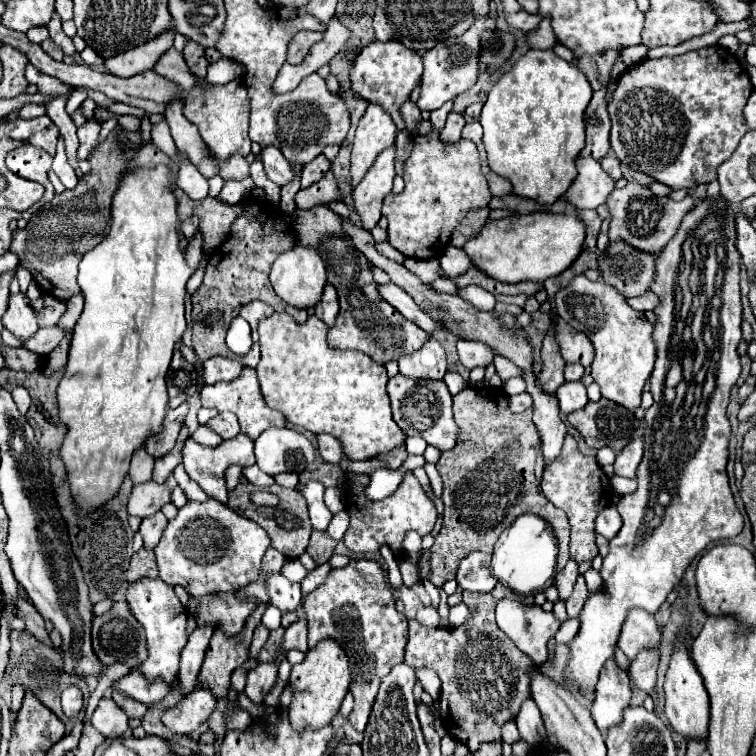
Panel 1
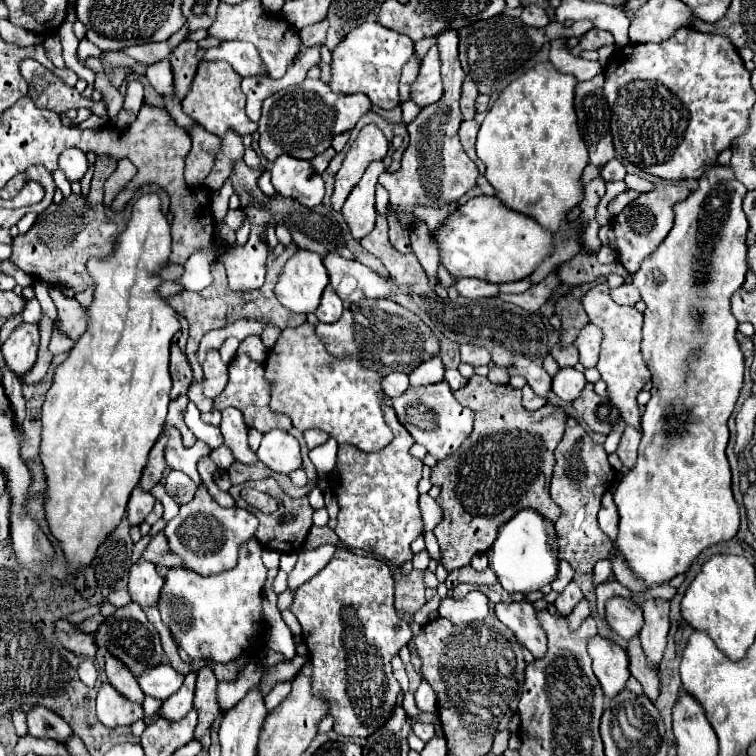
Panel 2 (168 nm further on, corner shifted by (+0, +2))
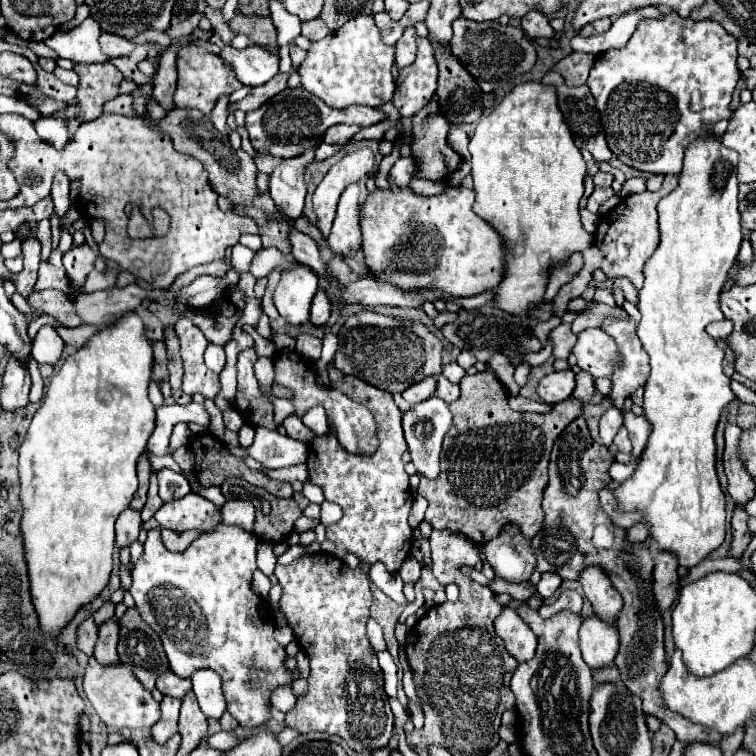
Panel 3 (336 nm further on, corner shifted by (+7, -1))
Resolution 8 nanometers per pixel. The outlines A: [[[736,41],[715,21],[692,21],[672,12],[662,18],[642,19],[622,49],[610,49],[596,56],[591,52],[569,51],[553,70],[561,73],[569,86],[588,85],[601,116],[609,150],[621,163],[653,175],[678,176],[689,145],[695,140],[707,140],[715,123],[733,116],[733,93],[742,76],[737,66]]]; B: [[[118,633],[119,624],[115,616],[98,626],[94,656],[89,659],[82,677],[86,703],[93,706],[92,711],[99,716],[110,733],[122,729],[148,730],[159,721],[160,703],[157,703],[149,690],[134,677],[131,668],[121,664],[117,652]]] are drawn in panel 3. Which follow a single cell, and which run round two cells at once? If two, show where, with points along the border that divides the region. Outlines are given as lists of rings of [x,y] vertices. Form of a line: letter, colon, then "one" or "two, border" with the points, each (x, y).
A: two, border (596, 56), (589, 69), (586, 83)
B: two, border (94, 655), (94, 658), (105, 666), (113, 666), (120, 663)

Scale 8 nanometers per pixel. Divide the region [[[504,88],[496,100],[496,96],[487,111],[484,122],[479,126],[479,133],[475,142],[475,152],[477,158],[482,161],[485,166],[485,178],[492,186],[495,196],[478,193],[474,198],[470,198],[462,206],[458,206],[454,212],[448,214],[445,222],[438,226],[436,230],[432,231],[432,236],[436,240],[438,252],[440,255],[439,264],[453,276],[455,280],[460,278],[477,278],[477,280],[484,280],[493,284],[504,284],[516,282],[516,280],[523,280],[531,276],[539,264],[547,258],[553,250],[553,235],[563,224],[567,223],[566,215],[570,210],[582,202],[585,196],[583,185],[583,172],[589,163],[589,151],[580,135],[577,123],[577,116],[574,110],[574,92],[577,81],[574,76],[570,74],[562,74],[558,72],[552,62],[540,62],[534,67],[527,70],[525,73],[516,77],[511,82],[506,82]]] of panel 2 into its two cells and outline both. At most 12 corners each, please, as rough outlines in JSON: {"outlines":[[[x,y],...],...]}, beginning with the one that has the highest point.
{"outlines":[[[540,62],[479,126],[495,197],[553,235],[585,196],[577,81]],[[478,193],[432,231],[439,264],[493,284],[531,276],[553,234]]]}

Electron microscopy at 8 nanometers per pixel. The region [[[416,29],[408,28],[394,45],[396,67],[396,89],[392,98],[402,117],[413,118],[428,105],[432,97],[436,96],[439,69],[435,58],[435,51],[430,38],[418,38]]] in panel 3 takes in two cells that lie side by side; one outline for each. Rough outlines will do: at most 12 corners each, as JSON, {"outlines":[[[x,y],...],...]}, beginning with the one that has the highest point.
{"outlines":[[[416,29],[394,45],[396,71],[409,68],[417,54]],[[417,38],[409,68],[396,71],[392,98],[413,118],[436,96],[439,69],[430,38]]]}

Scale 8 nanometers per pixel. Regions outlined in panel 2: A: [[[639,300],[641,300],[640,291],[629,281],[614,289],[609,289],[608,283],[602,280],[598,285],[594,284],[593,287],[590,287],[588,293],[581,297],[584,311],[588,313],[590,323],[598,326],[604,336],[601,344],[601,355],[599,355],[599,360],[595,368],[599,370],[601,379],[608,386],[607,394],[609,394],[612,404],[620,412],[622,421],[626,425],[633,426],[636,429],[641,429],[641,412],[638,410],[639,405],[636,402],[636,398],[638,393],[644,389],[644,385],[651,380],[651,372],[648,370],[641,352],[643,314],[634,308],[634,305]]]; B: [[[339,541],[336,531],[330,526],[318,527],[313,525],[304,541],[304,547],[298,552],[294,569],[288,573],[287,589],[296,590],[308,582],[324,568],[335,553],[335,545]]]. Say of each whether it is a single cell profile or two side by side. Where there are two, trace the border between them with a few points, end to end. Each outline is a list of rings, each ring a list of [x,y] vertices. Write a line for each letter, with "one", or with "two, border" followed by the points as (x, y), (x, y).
A: two, border (609, 289), (609, 295), (617, 303), (633, 306)
B: two, border (334, 545), (321, 544), (312, 548), (303, 547)

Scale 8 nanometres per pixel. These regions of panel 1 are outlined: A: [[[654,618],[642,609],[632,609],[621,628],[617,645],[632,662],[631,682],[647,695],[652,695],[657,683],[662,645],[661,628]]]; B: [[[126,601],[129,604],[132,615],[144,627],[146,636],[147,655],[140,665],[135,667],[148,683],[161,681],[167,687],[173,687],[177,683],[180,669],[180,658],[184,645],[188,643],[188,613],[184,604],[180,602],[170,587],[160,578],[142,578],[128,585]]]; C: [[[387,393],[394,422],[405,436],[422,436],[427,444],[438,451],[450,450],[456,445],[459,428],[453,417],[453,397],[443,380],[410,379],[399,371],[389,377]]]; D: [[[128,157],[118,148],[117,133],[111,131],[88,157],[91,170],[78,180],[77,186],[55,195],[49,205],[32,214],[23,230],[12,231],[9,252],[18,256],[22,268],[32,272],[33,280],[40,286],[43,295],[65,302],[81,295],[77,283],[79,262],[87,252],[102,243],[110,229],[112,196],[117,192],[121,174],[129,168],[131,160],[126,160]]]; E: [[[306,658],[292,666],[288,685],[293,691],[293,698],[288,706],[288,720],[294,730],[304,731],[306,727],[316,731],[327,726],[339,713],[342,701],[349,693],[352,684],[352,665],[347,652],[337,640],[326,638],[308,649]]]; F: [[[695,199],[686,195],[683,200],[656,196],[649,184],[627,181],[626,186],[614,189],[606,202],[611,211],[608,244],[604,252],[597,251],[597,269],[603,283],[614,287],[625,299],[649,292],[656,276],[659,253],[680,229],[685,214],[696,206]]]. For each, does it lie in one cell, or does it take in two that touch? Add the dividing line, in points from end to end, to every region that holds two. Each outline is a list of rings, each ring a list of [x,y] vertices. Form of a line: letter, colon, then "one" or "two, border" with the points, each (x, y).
A: two, border (659, 650), (644, 649), (631, 661)
B: one
C: one
D: one
E: one
F: two, border (610, 241), (623, 239), (637, 249), (658, 253)

